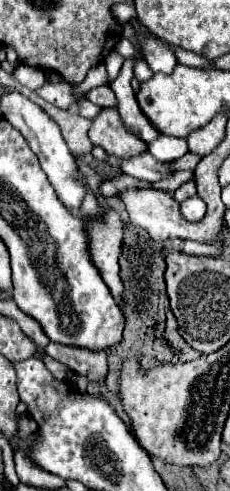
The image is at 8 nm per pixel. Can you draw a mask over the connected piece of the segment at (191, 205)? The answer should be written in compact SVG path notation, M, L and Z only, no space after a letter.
M187 198L181 202L181 216L187 222L201 222L205 216L205 202L201 198Z

